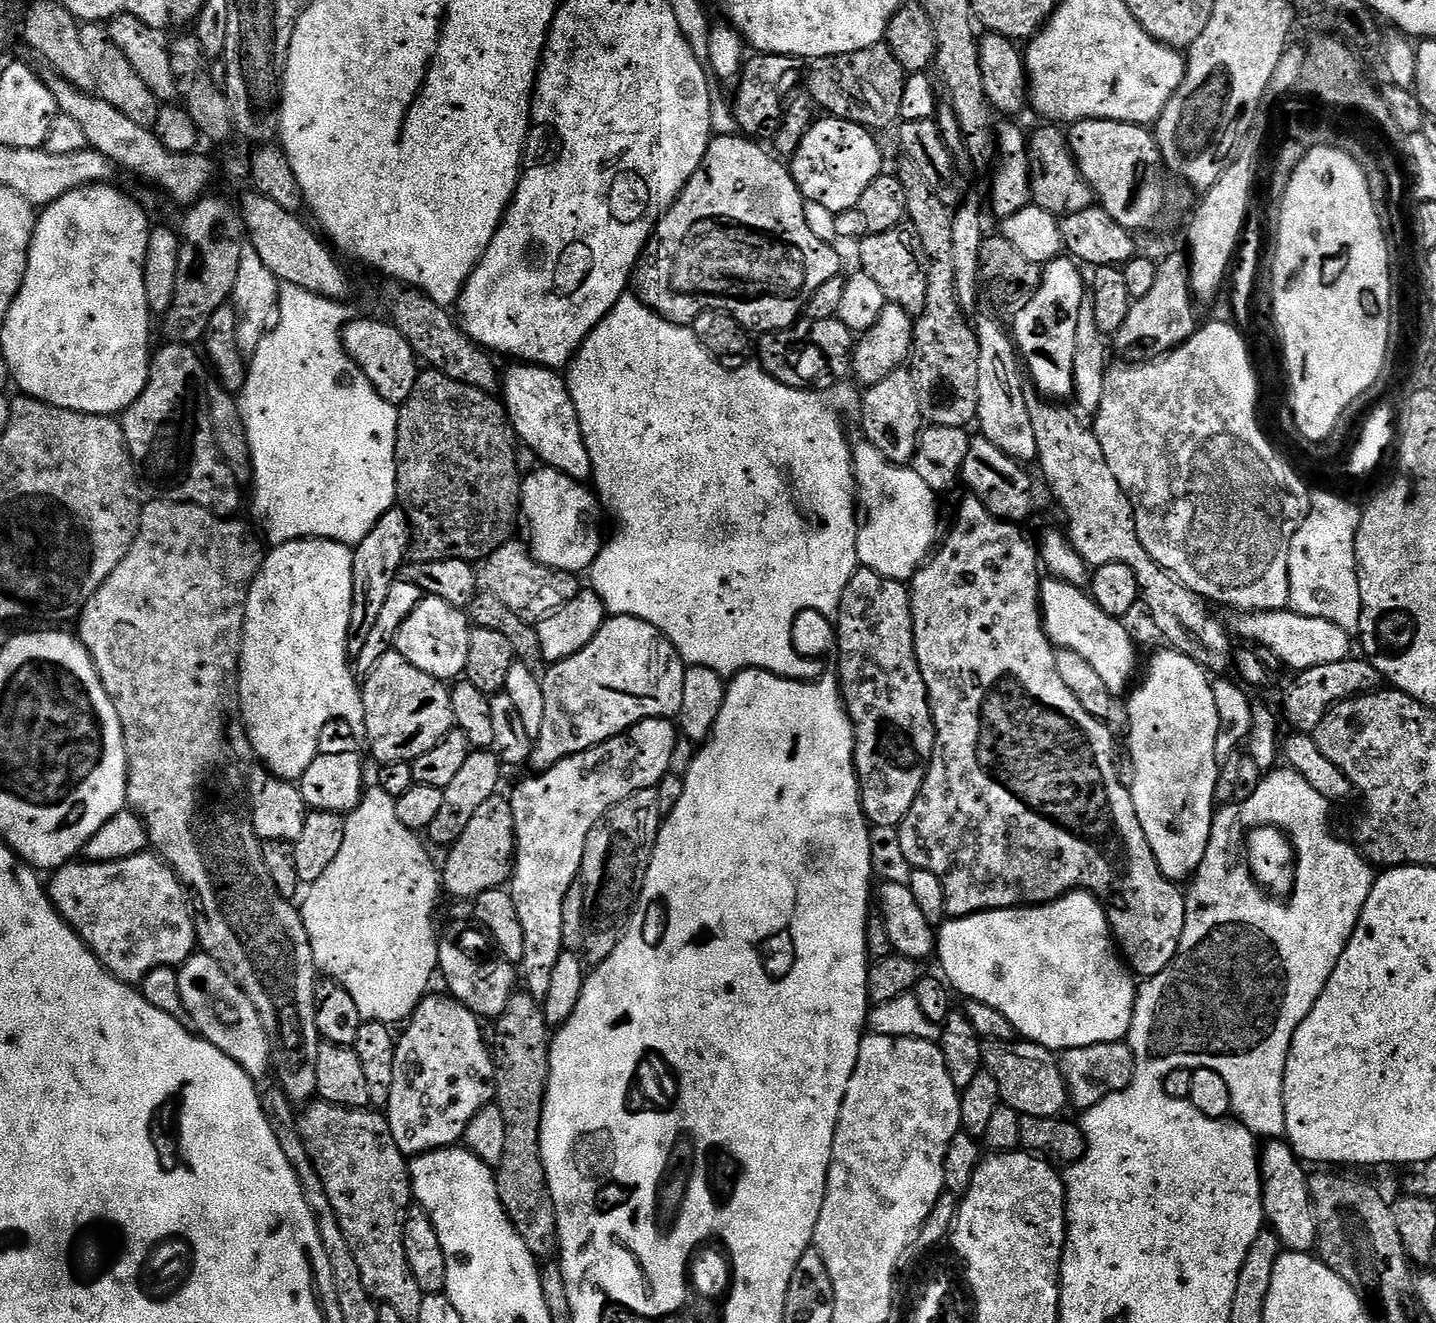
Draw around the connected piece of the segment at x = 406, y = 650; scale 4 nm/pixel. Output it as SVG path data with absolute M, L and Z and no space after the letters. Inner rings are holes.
M425 596L421 604L414 606L410 618L402 622L394 650L402 654L410 666L418 666L422 674L430 674L441 682L456 682L464 676L466 670L472 629L473 625L465 609L450 606L450 602L442 602L442 598Z

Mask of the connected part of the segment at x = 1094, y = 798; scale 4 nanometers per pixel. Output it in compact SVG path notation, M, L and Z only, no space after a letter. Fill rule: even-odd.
M968 494L965 497L965 500L956 508L956 525L949 530L948 537L946 537L946 532L942 543L935 549L934 555L916 571L915 576L910 581L914 646L916 647L918 666L922 670L922 678L928 687L928 701L932 707L932 721L936 727L936 745L934 746L934 754L928 767L928 773L922 782L922 790L918 790L918 798L914 798L914 806L910 806L910 814L906 814L906 818L900 823L899 831L902 851L906 854L906 860L913 868L930 870L930 874L934 874L938 878L938 882L942 882L942 891L946 893L946 910L948 911L948 916L952 918L972 916L976 912L993 912L995 908L1018 908L1034 904L1049 904L1051 900L1057 900L1059 896L1064 896L1067 892L1077 890L1091 892L1104 905L1104 913L1108 915L1108 924L1112 928L1112 935L1115 939L1116 947L1121 957L1126 961L1129 969L1140 978L1162 974L1162 970L1166 970L1166 966L1170 966L1170 962L1175 958L1178 946L1182 942L1182 930L1186 926L1185 893L1182 891L1179 883L1170 881L1164 877L1162 870L1158 866L1158 862L1154 858L1154 850L1150 850L1150 842L1146 842L1146 830L1142 830L1142 822L1138 822L1138 814L1134 810L1134 802L1132 801L1132 793L1129 785L1125 781L1123 784L1120 781L1119 774L1116 773L1116 756L1112 753L1112 732L1107 728L1109 725L1105 721L1086 714L1086 709L1082 706L1082 702L1078 702L1078 698L1074 698L1074 694L1070 694L1066 682L1062 682L1062 678L1058 674L1056 648L1044 632L1044 617L1040 610L1040 585L1042 583L1040 572L1042 573L1042 564L1038 559L1037 545L1035 548L1028 541L1027 534L1023 532L1025 529L1021 525L1012 524L1009 520L999 520L994 514L990 514L990 510L986 510L986 506L982 506L982 502L978 502L976 496Z

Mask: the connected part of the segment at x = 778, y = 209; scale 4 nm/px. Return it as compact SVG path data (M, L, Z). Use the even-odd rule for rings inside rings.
M713 135L698 170L688 180L688 185L680 191L678 199L668 207L664 217L657 222L656 229L648 240L648 245L640 254L640 260L636 264L635 272L632 273L630 284L637 300L642 301L650 311L657 312L662 319L669 320L671 324L688 326L698 318L698 314L703 312L724 312L727 316L734 317L749 333L781 332L783 328L791 328L801 319L810 294L814 294L814 290L818 290L818 286L822 286L822 282L830 282L830 278L841 275L840 256L832 249L833 245L829 241L818 238L815 236L814 230L810 230L810 226L806 226L806 214L804 213L806 201L798 190L791 171L767 147L761 146L757 141L747 139L743 135L735 135Z

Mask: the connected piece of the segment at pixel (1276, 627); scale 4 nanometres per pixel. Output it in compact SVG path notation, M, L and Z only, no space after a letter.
M1293 610L1283 612L1237 611L1233 616L1236 617L1233 618L1232 624L1230 620L1230 628L1237 637L1240 635L1244 639L1241 641L1251 642L1253 645L1266 648L1274 654L1278 654L1281 665L1285 669L1296 668L1297 673L1305 672L1310 666L1326 666L1326 662L1342 662L1353 655L1352 644L1354 648L1354 640L1350 632L1334 622L1327 621L1326 618L1306 617Z

